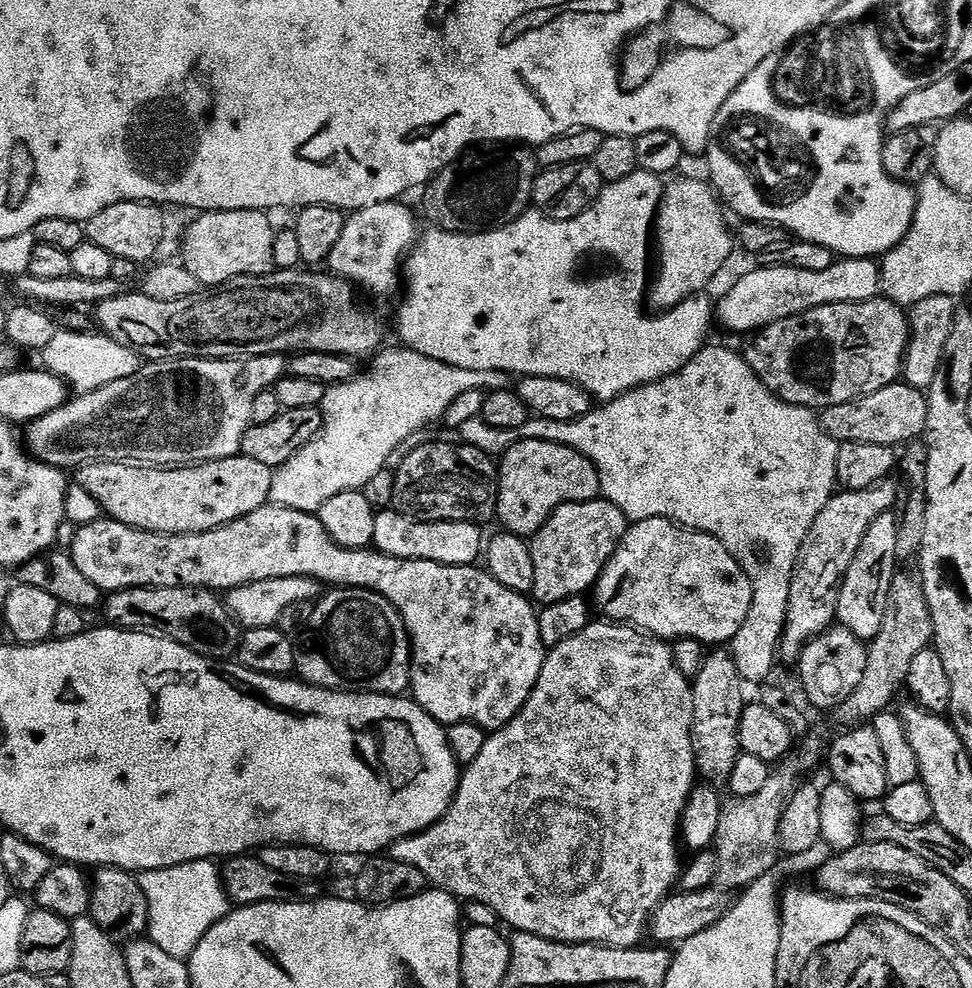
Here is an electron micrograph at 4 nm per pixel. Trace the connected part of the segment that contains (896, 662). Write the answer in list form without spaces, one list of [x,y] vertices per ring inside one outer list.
[[[904,570],[897,571],[890,586],[890,598],[882,630],[878,630],[876,637],[868,644],[866,670],[858,681],[858,686],[854,686],[854,694],[850,694],[846,702],[834,709],[834,716],[841,724],[839,727],[844,730],[859,728],[875,721],[878,714],[889,711],[893,707],[892,699],[905,687],[910,674],[910,662],[914,662],[914,658],[931,644],[932,623],[924,597],[924,587],[915,575],[907,576]]]

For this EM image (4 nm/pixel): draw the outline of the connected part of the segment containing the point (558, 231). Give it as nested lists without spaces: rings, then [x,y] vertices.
[[[636,171],[630,174],[630,178],[622,178],[622,182],[614,182],[607,185],[600,191],[599,198],[593,202],[591,208],[587,208],[582,214],[578,214],[578,218],[570,218],[569,220],[551,220],[550,217],[542,215],[541,212],[529,210],[520,216],[505,228],[499,228],[493,232],[445,232],[442,228],[435,226],[429,227],[429,232],[417,239],[413,249],[408,253],[403,265],[402,276],[406,283],[402,288],[402,297],[404,296],[404,305],[400,308],[400,321],[397,322],[396,328],[400,331],[399,343],[405,348],[414,350],[418,354],[424,354],[426,358],[432,358],[434,362],[444,362],[446,366],[458,366],[462,370],[478,370],[479,372],[506,372],[516,378],[523,378],[526,376],[545,376],[546,378],[562,378],[571,384],[577,384],[582,390],[586,390],[593,401],[607,402],[610,400],[617,400],[622,394],[626,394],[635,388],[641,388],[644,384],[653,384],[662,378],[666,378],[670,374],[674,374],[678,370],[682,370],[682,366],[686,366],[686,362],[690,362],[690,358],[694,358],[694,354],[698,354],[709,343],[708,331],[711,330],[712,324],[714,328],[714,304],[713,301],[707,300],[707,295],[697,294],[691,296],[689,300],[684,300],[678,306],[661,311],[659,314],[652,314],[656,316],[647,316],[644,313],[646,309],[646,297],[650,287],[650,237],[654,232],[654,225],[656,222],[656,209],[660,207],[660,199],[664,196],[666,184],[661,177],[650,174],[649,172]]]

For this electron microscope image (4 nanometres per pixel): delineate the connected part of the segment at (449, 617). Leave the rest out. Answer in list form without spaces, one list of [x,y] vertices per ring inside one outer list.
[[[269,502],[264,507],[246,514],[234,522],[224,524],[220,528],[215,528],[209,532],[186,534],[185,536],[165,536],[158,532],[143,532],[111,518],[101,518],[89,524],[79,525],[73,532],[76,533],[72,536],[70,555],[74,566],[78,566],[78,570],[82,570],[82,574],[86,578],[90,578],[90,582],[94,582],[94,586],[98,586],[101,593],[104,594],[121,592],[127,588],[211,588],[213,590],[224,588],[223,590],[231,590],[250,582],[262,582],[266,578],[298,578],[299,576],[318,580],[324,586],[365,588],[371,592],[382,594],[382,598],[389,600],[400,611],[400,616],[404,620],[404,625],[408,631],[408,638],[412,641],[411,699],[415,700],[418,706],[422,706],[422,710],[426,710],[426,714],[430,714],[430,718],[434,718],[438,723],[445,726],[457,724],[458,722],[472,722],[489,734],[495,732],[497,728],[504,728],[520,713],[522,706],[526,706],[530,694],[536,688],[538,674],[542,674],[546,647],[543,644],[541,634],[539,634],[537,609],[534,607],[533,601],[525,593],[506,590],[506,586],[502,586],[502,582],[498,582],[480,566],[439,564],[438,562],[426,562],[425,560],[403,560],[402,558],[387,556],[372,548],[343,548],[338,546],[338,542],[334,542],[334,538],[330,538],[330,534],[326,534],[326,526],[322,526],[319,515],[310,512],[290,510],[286,506],[278,506]]]

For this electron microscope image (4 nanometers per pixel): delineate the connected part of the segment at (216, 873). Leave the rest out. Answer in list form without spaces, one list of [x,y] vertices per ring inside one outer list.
[[[195,860],[178,866],[170,866],[162,870],[150,870],[139,873],[138,879],[142,894],[146,894],[148,903],[148,931],[147,939],[153,940],[170,958],[187,961],[194,954],[198,942],[206,938],[206,934],[230,911],[228,893],[224,890],[224,881],[219,867],[211,860]]]

